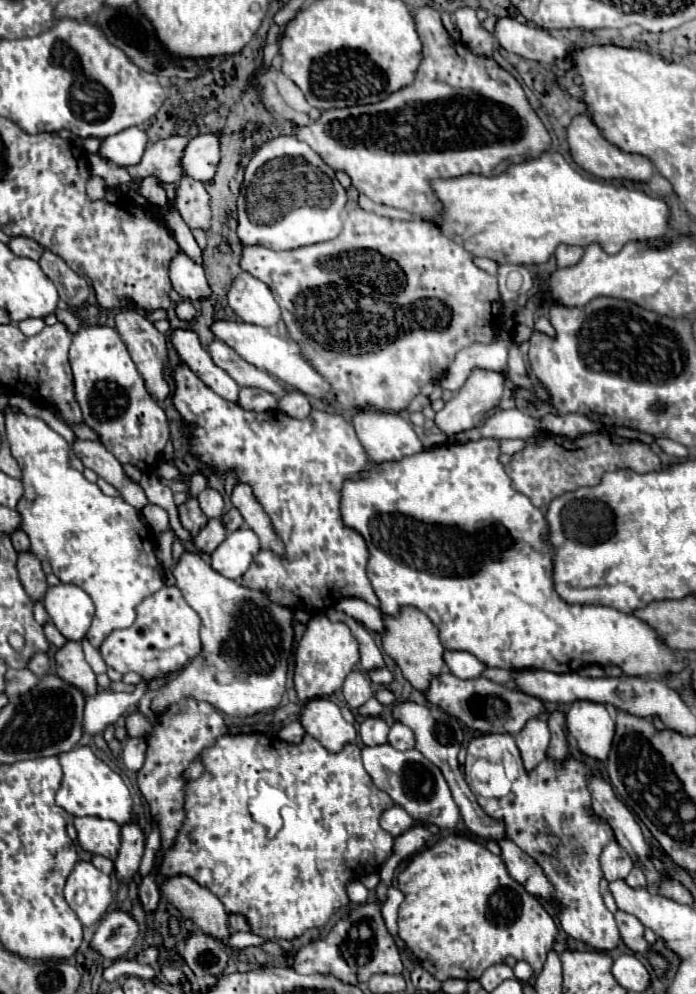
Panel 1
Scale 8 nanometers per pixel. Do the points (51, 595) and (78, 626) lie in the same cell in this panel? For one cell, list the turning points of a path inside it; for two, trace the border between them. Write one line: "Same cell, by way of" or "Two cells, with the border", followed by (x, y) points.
Same cell, by way of (67, 610)

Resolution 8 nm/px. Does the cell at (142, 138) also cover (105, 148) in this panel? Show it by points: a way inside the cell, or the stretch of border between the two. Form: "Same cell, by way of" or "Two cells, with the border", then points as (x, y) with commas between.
Same cell, by way of (129, 151)

